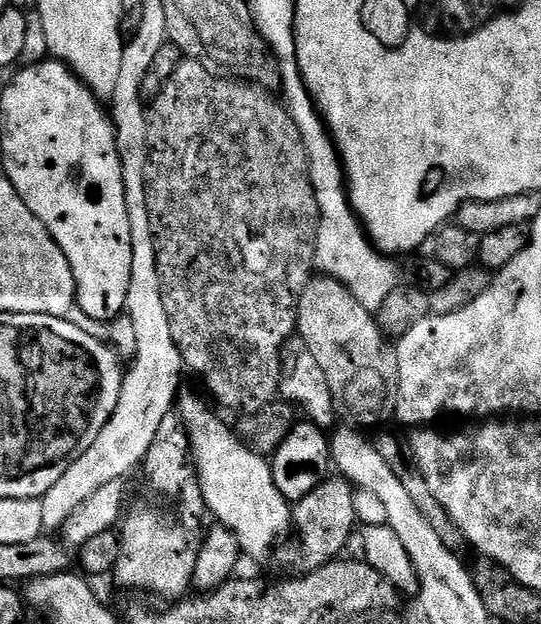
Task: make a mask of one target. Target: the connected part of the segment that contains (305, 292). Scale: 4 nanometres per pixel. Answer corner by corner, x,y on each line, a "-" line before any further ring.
314,277
305,289
302,290
302,295
298,299
298,326
297,334
304,341
304,345
308,349
308,353
312,353
312,357
316,357
316,362
320,364
320,369
324,373
324,381
328,385
328,389
332,389
332,397
337,414
340,416
343,424
349,425
355,429
367,429
366,427
378,427
374,429
382,429
387,426
389,419
395,418
398,410
398,353
393,346
390,347
387,336
384,334
381,327
378,325
378,320
368,309
364,309
364,305
360,305
360,301
356,301
356,297
352,297
352,293
341,287
340,284
327,281
322,277

